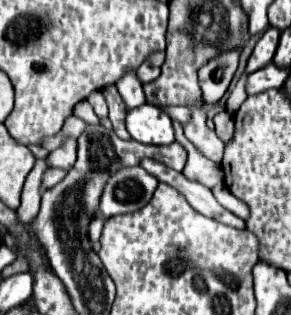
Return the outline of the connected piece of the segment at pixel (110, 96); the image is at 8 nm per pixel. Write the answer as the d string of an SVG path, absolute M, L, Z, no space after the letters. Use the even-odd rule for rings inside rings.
M108 86L108 88L102 88L102 94L106 96L106 104L108 104L108 118L112 122L112 128L114 132L124 138L124 140L130 140L130 134L126 132L126 126L124 126L124 116L126 116L126 104L122 100L122 96L118 94L116 86Z

